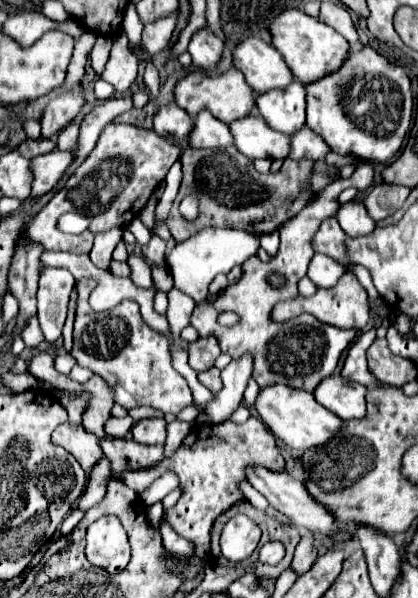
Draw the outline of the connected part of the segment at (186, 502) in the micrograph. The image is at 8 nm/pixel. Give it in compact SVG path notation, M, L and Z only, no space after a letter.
M253 414L245 424L235 424L235 422L195 424L181 442L181 446L177 448L177 452L171 458L163 458L157 466L113 472L111 462L103 458L89 474L87 492L79 498L79 510L87 512L91 506L103 500L109 478L117 478L137 494L143 494L143 490L147 490L161 474L171 470L179 476L179 488L183 490L183 494L175 506L170 509L164 508L161 524L164 519L167 520L179 536L195 544L195 554L207 560L207 554L211 552L211 526L219 514L231 510L239 500L243 500L243 492L239 490L239 484L247 482L245 470L249 466L263 466L273 472L285 470L285 460L277 450L275 438L269 432L269 428L259 420L257 414Z

